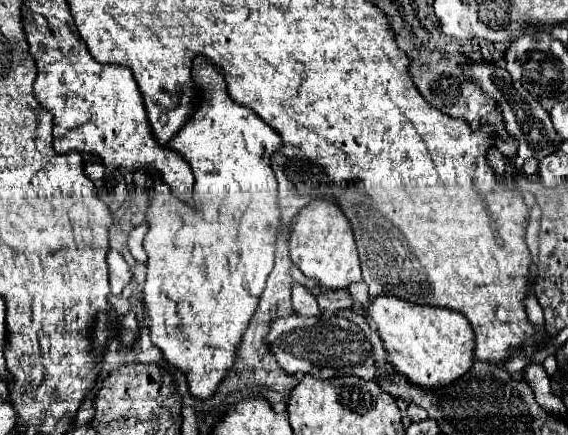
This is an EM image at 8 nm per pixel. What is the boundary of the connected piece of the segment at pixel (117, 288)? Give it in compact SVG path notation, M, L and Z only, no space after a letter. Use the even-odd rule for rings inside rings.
M116 250L108 252L108 270L110 270L110 288L114 296L120 296L120 292L124 290L124 286L128 286L132 272L124 260L122 254L118 254Z

